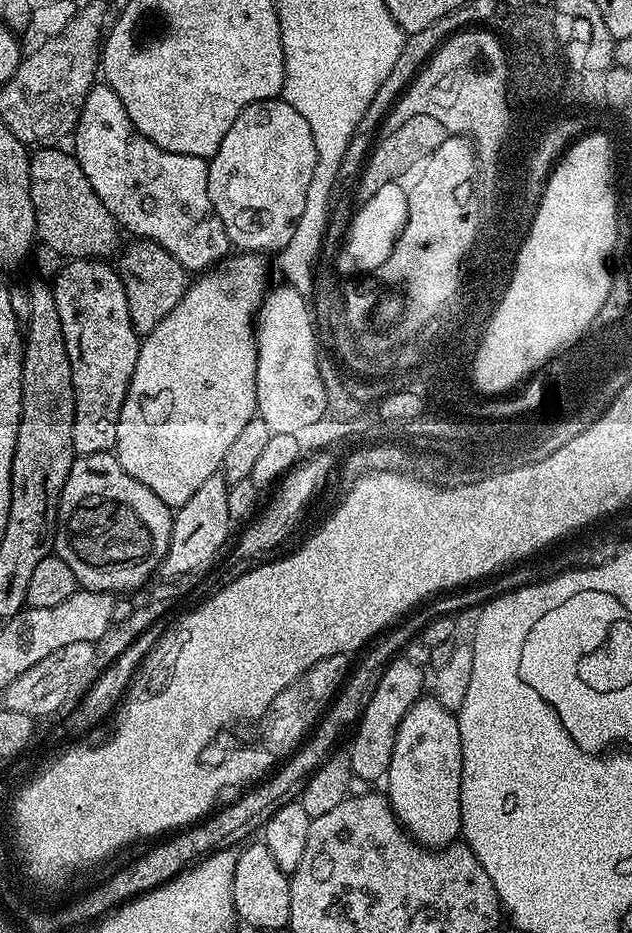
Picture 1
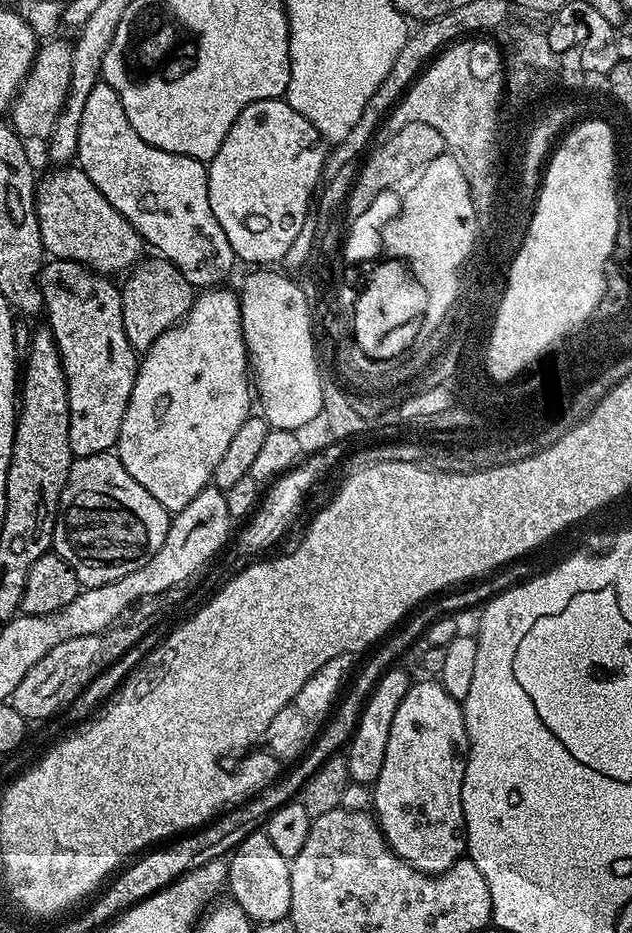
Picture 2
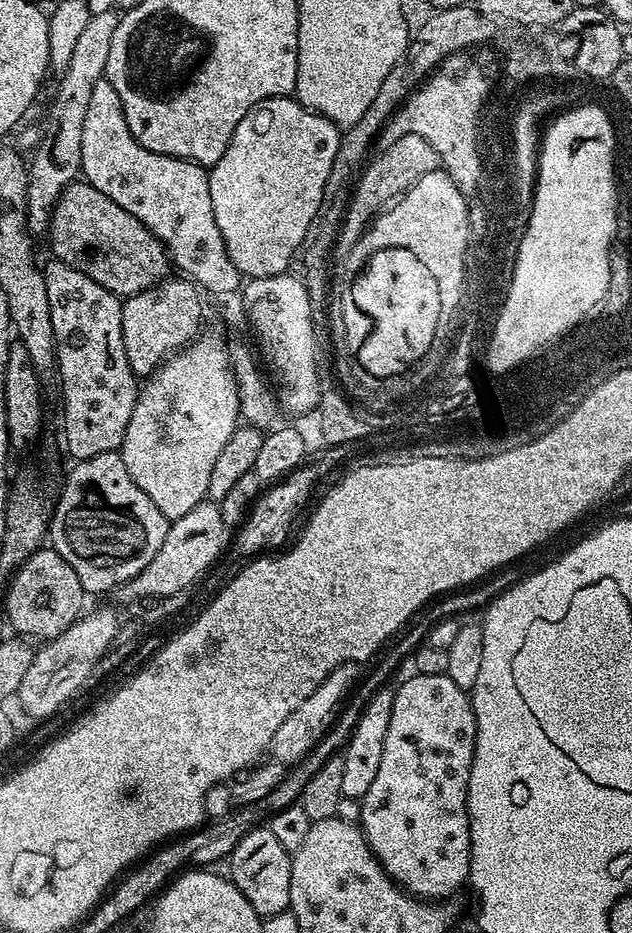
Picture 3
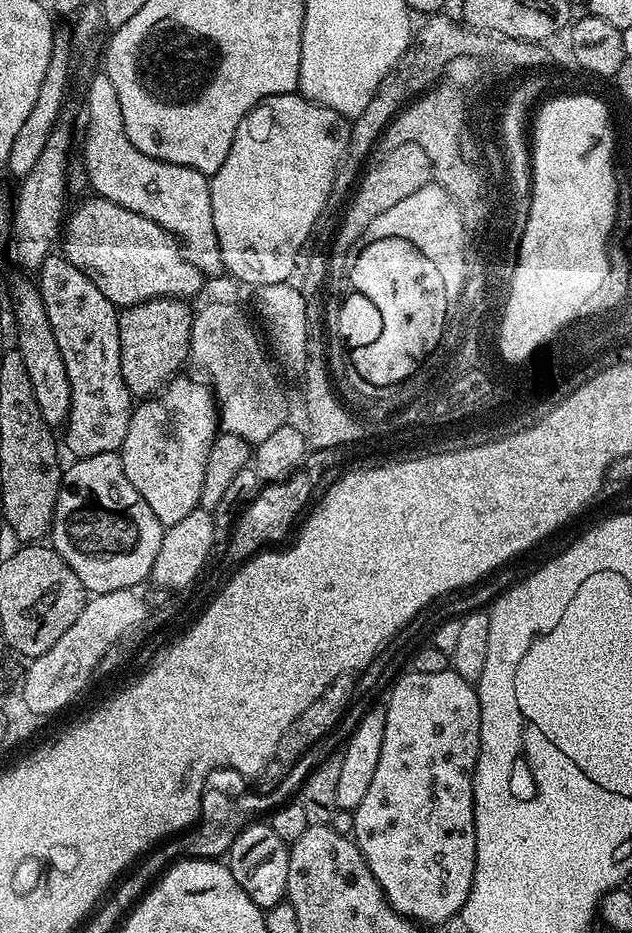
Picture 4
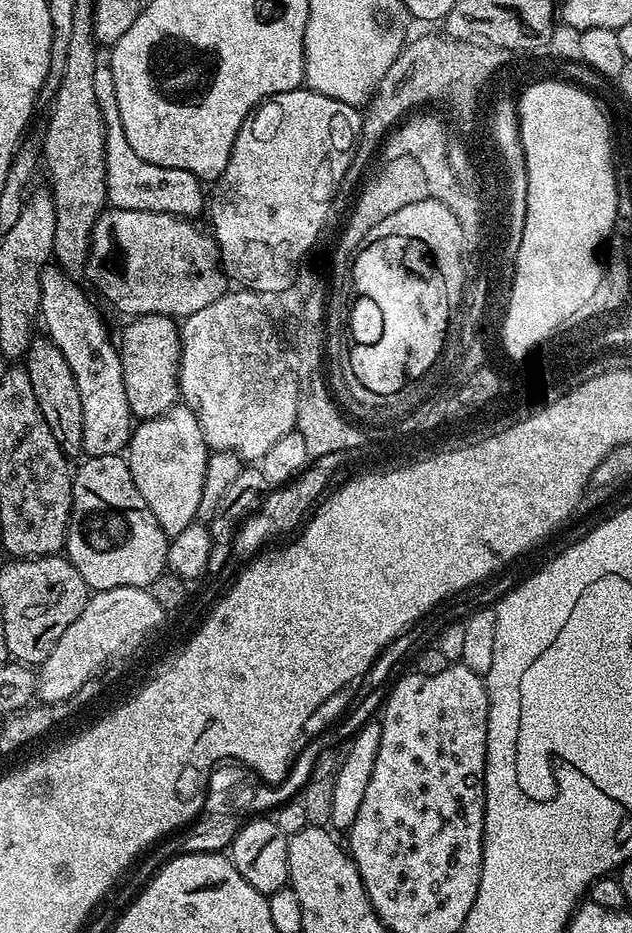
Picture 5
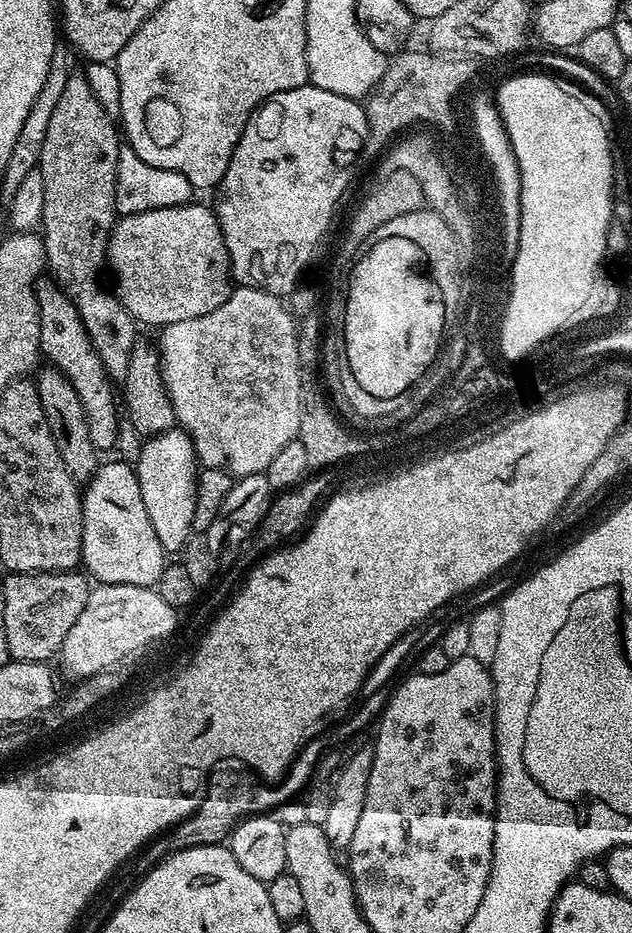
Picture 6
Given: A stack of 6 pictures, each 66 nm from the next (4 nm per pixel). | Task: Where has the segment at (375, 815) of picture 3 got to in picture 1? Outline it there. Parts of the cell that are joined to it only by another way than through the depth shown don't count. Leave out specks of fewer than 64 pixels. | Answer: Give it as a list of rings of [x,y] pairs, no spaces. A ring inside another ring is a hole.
[[[434,698],[410,706],[394,740],[394,754],[386,777],[386,795],[401,828],[426,848],[443,850],[461,839],[460,787],[462,734],[457,713]]]

